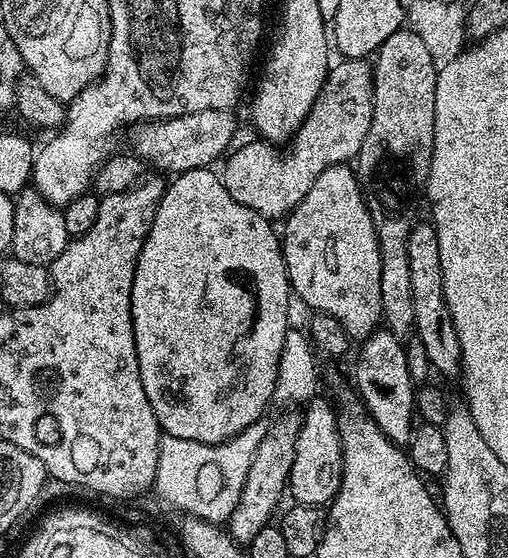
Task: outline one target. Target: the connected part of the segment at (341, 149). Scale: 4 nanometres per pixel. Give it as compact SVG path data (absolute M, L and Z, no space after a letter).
M340 58L337 61L329 67L322 90L318 98L314 98L314 106L310 106L310 114L290 141L292 152L280 156L276 149L279 147L257 142L223 161L224 186L235 202L250 207L271 222L279 221L306 198L322 170L355 161L362 142L366 142L366 130L370 130L374 102L372 64L367 59Z

